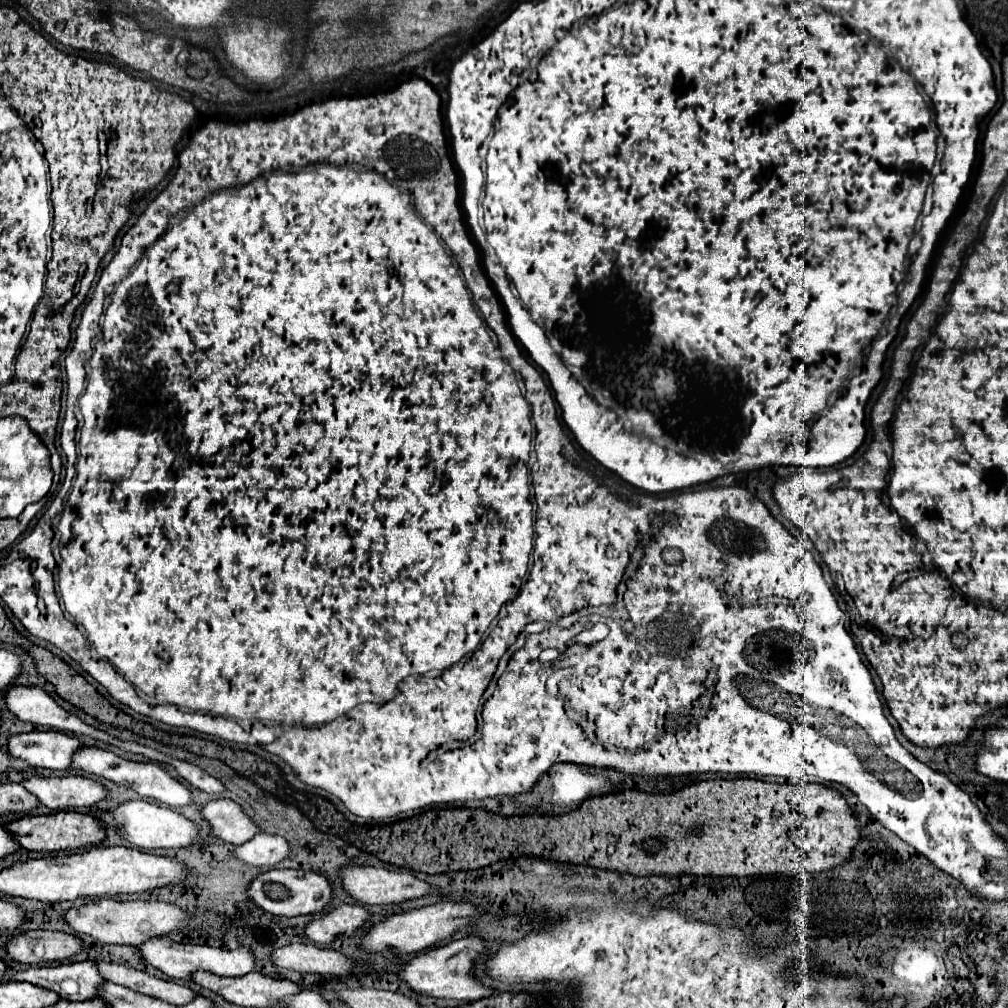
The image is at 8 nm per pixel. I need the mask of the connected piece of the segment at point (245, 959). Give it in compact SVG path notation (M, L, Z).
M156 937L156 939L148 939L148 941L140 943L136 949L146 965L156 967L158 971L166 973L172 979L186 979L188 975L192 975L198 969L210 971L214 975L224 975L224 977L242 977L242 975L254 971L254 957L252 957L250 949L244 949L244 947L226 951L226 949L218 949L218 947L186 945L186 943L176 943L168 937Z

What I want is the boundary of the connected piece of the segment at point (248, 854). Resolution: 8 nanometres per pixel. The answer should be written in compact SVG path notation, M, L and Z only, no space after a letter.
M258 833L248 843L238 845L234 849L234 857L252 867L270 869L270 867L276 867L286 857L290 857L290 847L284 837Z

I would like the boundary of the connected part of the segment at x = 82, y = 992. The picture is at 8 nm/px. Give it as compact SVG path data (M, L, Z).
M94 961L30 967L26 971L14 973L12 979L54 991L54 993L58 993L58 997L62 997L66 1001L94 999L96 987L104 981L100 977Z

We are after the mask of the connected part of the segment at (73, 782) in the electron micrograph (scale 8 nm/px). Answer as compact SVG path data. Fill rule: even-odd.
M68 775L68 777L30 777L24 783L24 789L52 811L62 809L82 809L102 801L108 791L86 777Z

